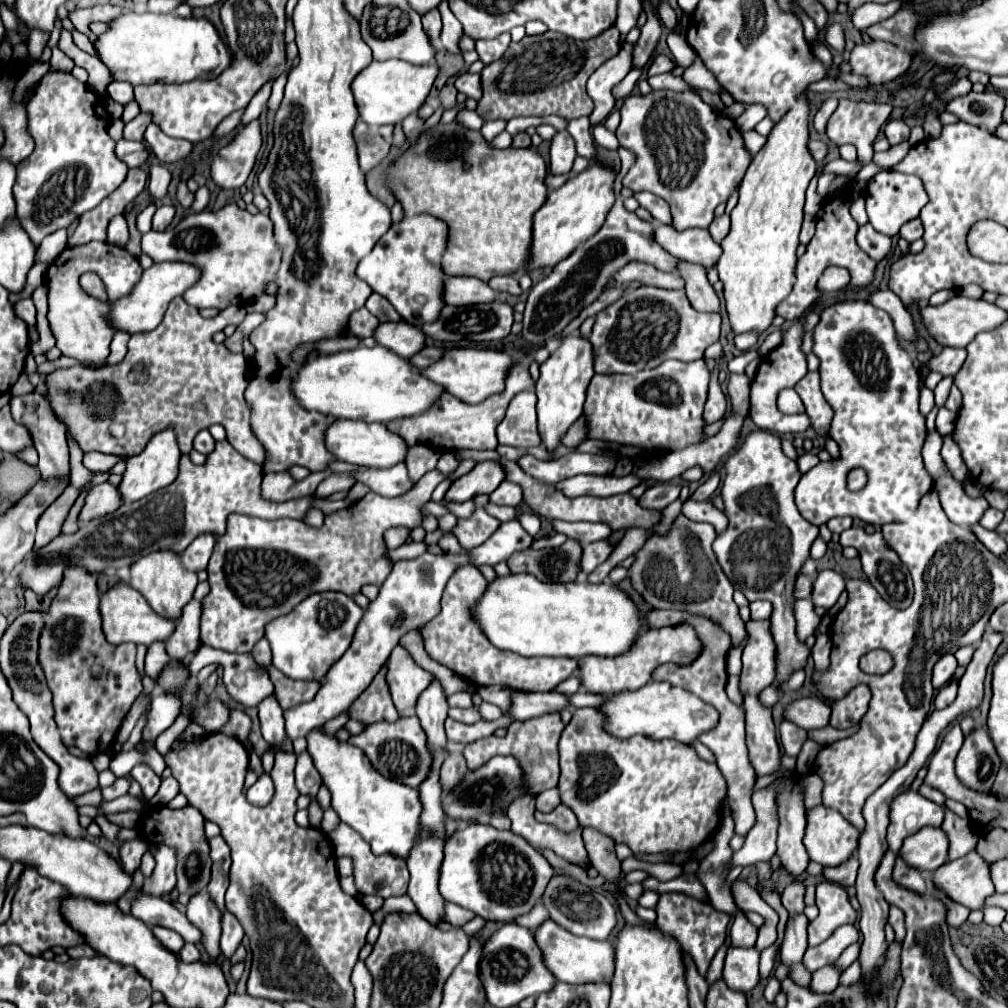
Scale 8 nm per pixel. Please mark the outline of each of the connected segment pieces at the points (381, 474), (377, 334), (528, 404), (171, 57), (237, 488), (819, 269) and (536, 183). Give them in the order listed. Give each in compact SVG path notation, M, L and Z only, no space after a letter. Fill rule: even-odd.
M400 461L400 465L392 465L392 469L364 467L362 471L350 471L348 475L352 475L356 483L364 483L370 491L384 497L398 497L412 489L404 461Z
M406 321L378 323L378 327L374 329L374 339L378 345L404 359L410 359L424 347L424 333Z
M518 393L506 411L504 421L498 425L498 443L512 447L536 447L542 445L536 425L536 393Z
M124 13L108 23L108 29L96 35L94 49L108 67L112 79L132 85L184 83L210 79L230 65L230 51L208 19L182 19L156 13Z
M218 441L216 449L208 455L206 465L190 463L188 455L180 457L180 473L176 481L150 497L148 509L146 499L140 507L132 507L136 513L134 521L122 521L122 515L106 515L80 525L72 535L60 533L46 547L32 551L18 573L18 585L32 589L36 595L46 595L52 587L60 585L60 579L68 567L82 567L96 575L108 567L120 569L134 565L140 557L152 551L172 551L182 553L200 533L224 533L228 515L240 513L260 519L304 519L306 511L312 507L310 497L300 497L292 501L268 501L260 495L262 467L248 461L228 441Z
M854 179L850 185L844 187L842 193L828 197L826 201L822 201L822 209L816 217L816 233L810 239L806 253L798 259L796 265L796 283L792 293L778 305L776 315L784 317L786 321L796 321L804 315L804 311L822 297L822 291L818 289L818 279L824 273L826 267L836 265L836 267L844 267L850 271L850 287L868 287L874 279L874 271L876 271L876 261L872 261L856 243L856 231L858 225L850 215L850 205L866 191L866 183Z
M458 121L448 125L438 123L430 129L418 131L406 145L398 159L386 167L386 187L402 205L404 215L428 213L442 219L450 229L450 241L442 257L446 275L468 275L488 281L494 275L514 275L528 263L528 249L532 241L532 215L546 199L546 165L544 159L532 149L494 149L480 131L464 129ZM462 163L470 163L468 169Z

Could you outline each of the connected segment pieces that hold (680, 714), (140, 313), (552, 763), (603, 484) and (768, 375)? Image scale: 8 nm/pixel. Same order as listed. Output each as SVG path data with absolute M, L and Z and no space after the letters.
M666 681L648 683L628 693L608 695L606 701L596 707L596 711L600 711L604 717L602 729L616 739L644 735L650 739L678 739L682 743L692 743L700 733L712 729L718 723L718 711L712 705Z
M156 263L150 269L146 269L140 277L140 281L132 287L132 293L128 293L128 297L120 297L116 301L106 301L110 305L108 311L108 325L112 325L114 331L124 331L124 333L140 333L140 331L152 331L160 325L168 303L174 297L180 297L180 293L184 293L188 287L192 287L196 283L196 279L200 277L200 269L194 265L186 265L186 263Z
M560 711L540 715L540 717L534 717L528 721L514 721L514 723L510 723L508 733L504 737L490 735L486 739L478 739L478 741L466 745L464 757L468 761L468 769L478 769L494 755L514 755L526 771L526 783L530 787L530 793L538 795L540 791L546 791L546 789L552 789L558 785L558 775L560 775L558 739L560 739L562 731L564 731L564 723L560 719Z
M576 475L572 479L560 481L556 487L562 489L568 497L578 495L598 495L598 497L610 497L618 493L628 493L636 485L640 485L642 479L636 475L626 477L614 477L614 475Z
M802 319L792 323L786 331L784 331L784 341L780 347L776 347L774 351L770 351L756 373L756 379L752 381L752 391L750 391L750 419L756 423L756 427L760 429L768 429L780 435L786 433L800 433L810 429L810 419L806 417L806 413L802 415L784 415L778 411L776 407L776 397L782 389L786 387L794 387L804 375L806 375L806 357L800 351L800 343L802 343Z

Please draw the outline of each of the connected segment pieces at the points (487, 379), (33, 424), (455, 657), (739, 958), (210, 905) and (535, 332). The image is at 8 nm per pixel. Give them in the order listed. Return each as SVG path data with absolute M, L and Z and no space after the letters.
M464 347L464 349L448 349L444 351L442 361L434 361L428 365L428 369L422 369L420 375L430 377L436 385L442 385L446 393L456 395L464 403L480 403L486 397L504 391L504 379L508 369L514 365L514 357L506 351L492 351L492 349L474 349L474 347Z
M30 393L30 395L20 395L20 397L12 397L10 399L10 407L12 407L12 417L14 421L18 421L20 425L26 425L28 431L34 435L34 443L36 443L36 451L40 455L40 463L38 469L42 473L44 479L52 477L52 475L68 475L70 473L70 465L68 465L68 443L66 443L66 427L64 423L56 417L56 413L50 407L50 401L46 399L46 395L40 393Z
M464 565L456 569L452 579L448 581L442 601L440 601L440 615L436 615L428 625L420 627L420 635L424 641L426 653L438 661L440 665L446 665L450 671L454 671L458 677L466 679L472 685L488 687L488 685L504 685L518 691L550 691L560 681L568 679L572 673L576 673L578 663L568 657L522 657L510 651L496 649L478 629L478 625L472 621L470 607L482 597L486 591L488 581L484 575L472 567Z
M730 947L724 965L724 981L734 991L748 993L760 981L758 975L760 953L756 947Z
M198 893L196 897L190 899L188 907L186 907L186 917L188 921L192 921L192 925L196 925L202 933L202 947L206 949L206 953L210 955L210 961L216 961L220 957L220 933L222 933L222 925L220 919L222 915L218 913L218 907L214 905L214 901L210 899L210 895Z
M619 147L618 153L621 168L616 181L614 181L614 187L612 187L616 201L614 201L612 209L608 211L604 225L600 227L600 231L594 237L590 237L586 243L582 243L570 257L560 261L546 279L542 279L538 285L534 285L530 289L530 295L526 299L526 309L524 309L524 321L522 321L524 323L522 337L528 343L540 343L540 341L546 341L552 335L560 333L574 317L578 317L578 313L586 305L596 301L596 297L608 285L612 275L620 267L624 267L628 261L650 263L650 265L654 265L662 271L670 271L670 273L676 271L678 259L672 257L668 251L664 251L660 245L656 245L654 225L638 219L636 213L626 211L622 205L622 195L620 195L623 188L622 180L634 163L634 154L623 147Z

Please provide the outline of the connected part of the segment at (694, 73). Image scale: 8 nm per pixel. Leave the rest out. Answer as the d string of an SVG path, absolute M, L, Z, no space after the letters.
M694 57L692 65L684 69L684 75L682 75L682 77L684 77L686 83L690 83L690 85L694 85L694 87L708 89L708 91L712 91L712 93L722 93L722 91L724 91L724 87L720 87L720 83L716 81L716 77L704 67L704 63L702 63L698 57Z

